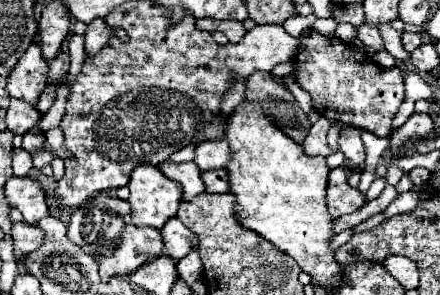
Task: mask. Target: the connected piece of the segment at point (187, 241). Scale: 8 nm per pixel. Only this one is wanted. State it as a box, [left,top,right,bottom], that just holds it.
[160,217,198,261]

